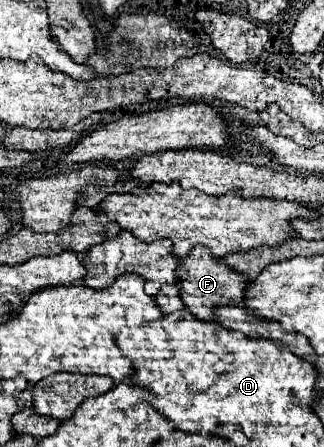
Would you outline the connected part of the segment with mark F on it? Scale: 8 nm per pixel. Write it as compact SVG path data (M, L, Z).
M196 247L184 259L180 259L180 295L186 309L200 321L212 321L216 307L220 305L240 305L244 307L244 291L248 289L248 279L236 273L218 257L210 253L208 247Z

